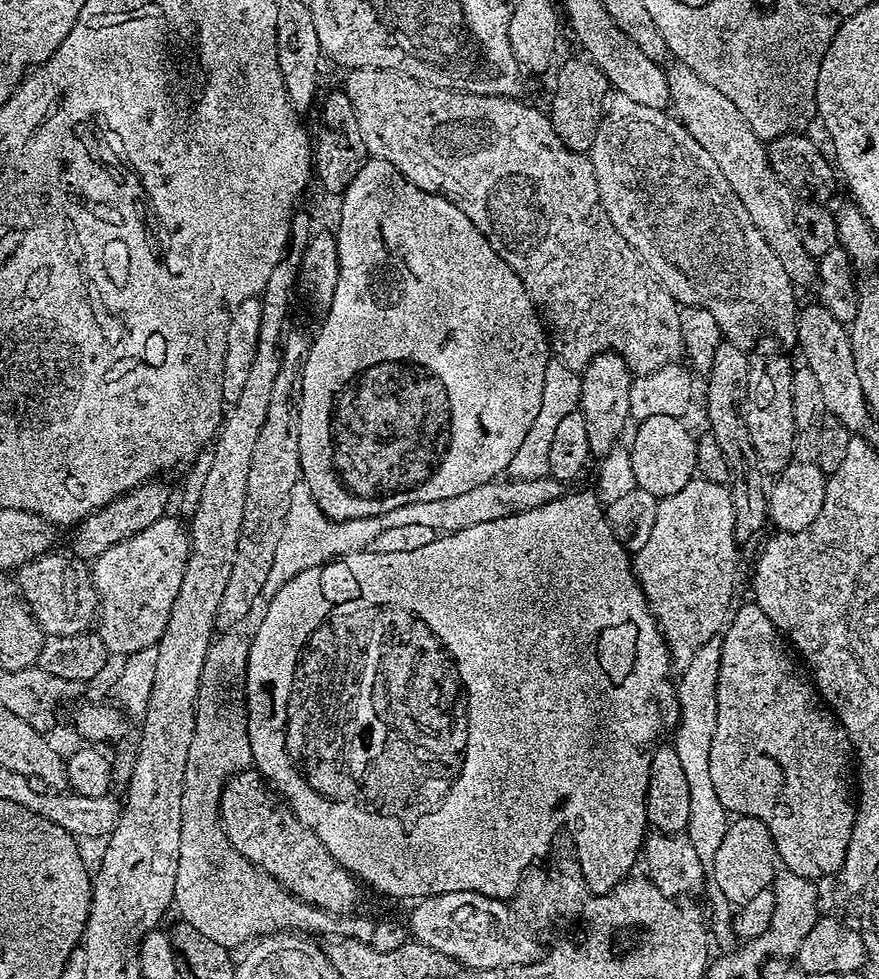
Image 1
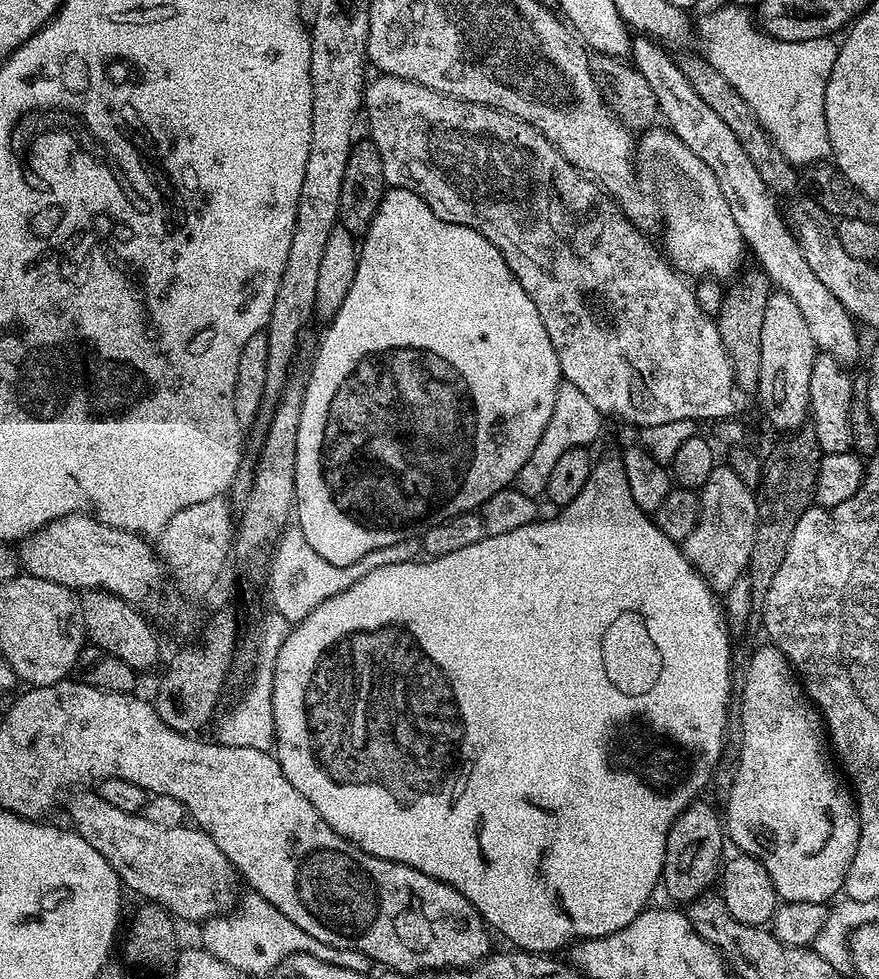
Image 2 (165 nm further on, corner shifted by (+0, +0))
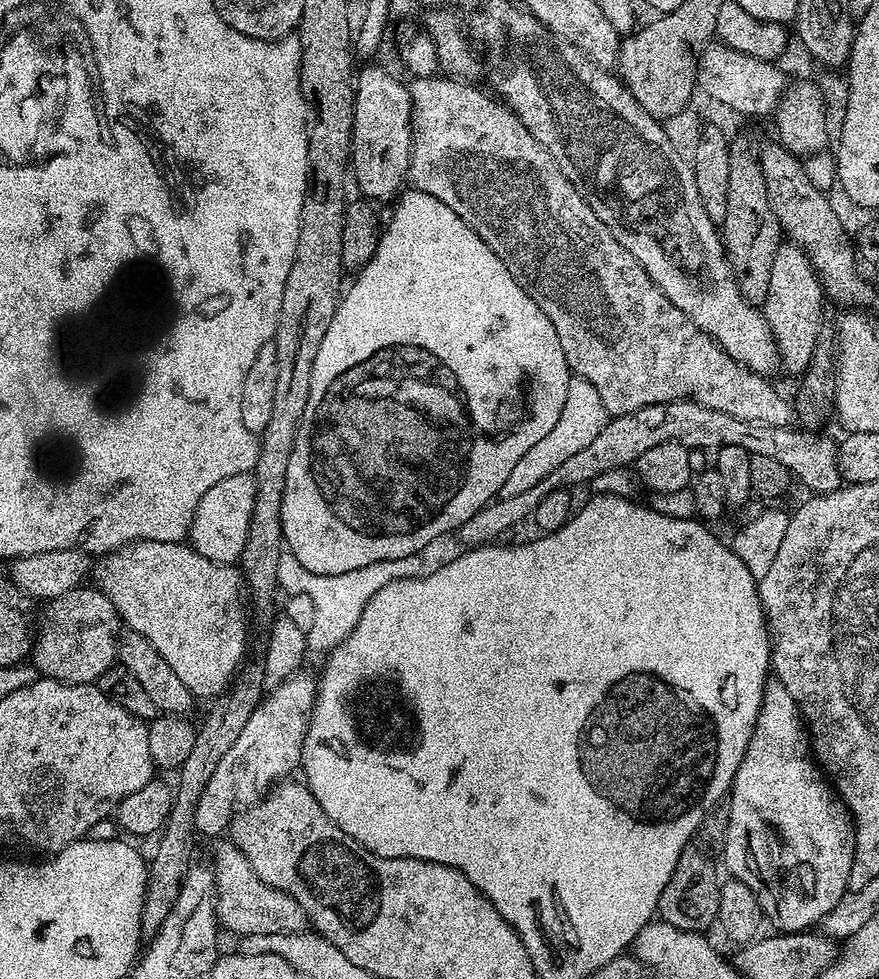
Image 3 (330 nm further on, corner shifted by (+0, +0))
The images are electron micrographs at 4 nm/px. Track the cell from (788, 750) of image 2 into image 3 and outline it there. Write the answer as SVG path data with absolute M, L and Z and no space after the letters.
M772 678L764 685L762 706L758 710L756 725L752 731L750 742L746 746L746 754L742 758L742 762L738 766L738 770L732 779L730 799L726 805L729 814L729 829L726 830L722 854L724 854L724 864L728 867L727 875L733 880L746 882L746 886L750 886L750 890L754 890L754 898L758 898L758 906L764 912L765 921L769 925L772 923L776 927L773 929L777 933L802 932L819 925L823 916L829 914L830 910L834 909L838 904L838 900L848 891L850 866L854 866L856 825L853 824L852 813L849 812L844 801L836 795L831 783L822 775L821 769L818 767L817 761L814 759L814 753L810 747L810 737L804 718L800 714L800 707L794 702L794 698L790 698L790 690L786 690L786 686L782 686L780 680Z

